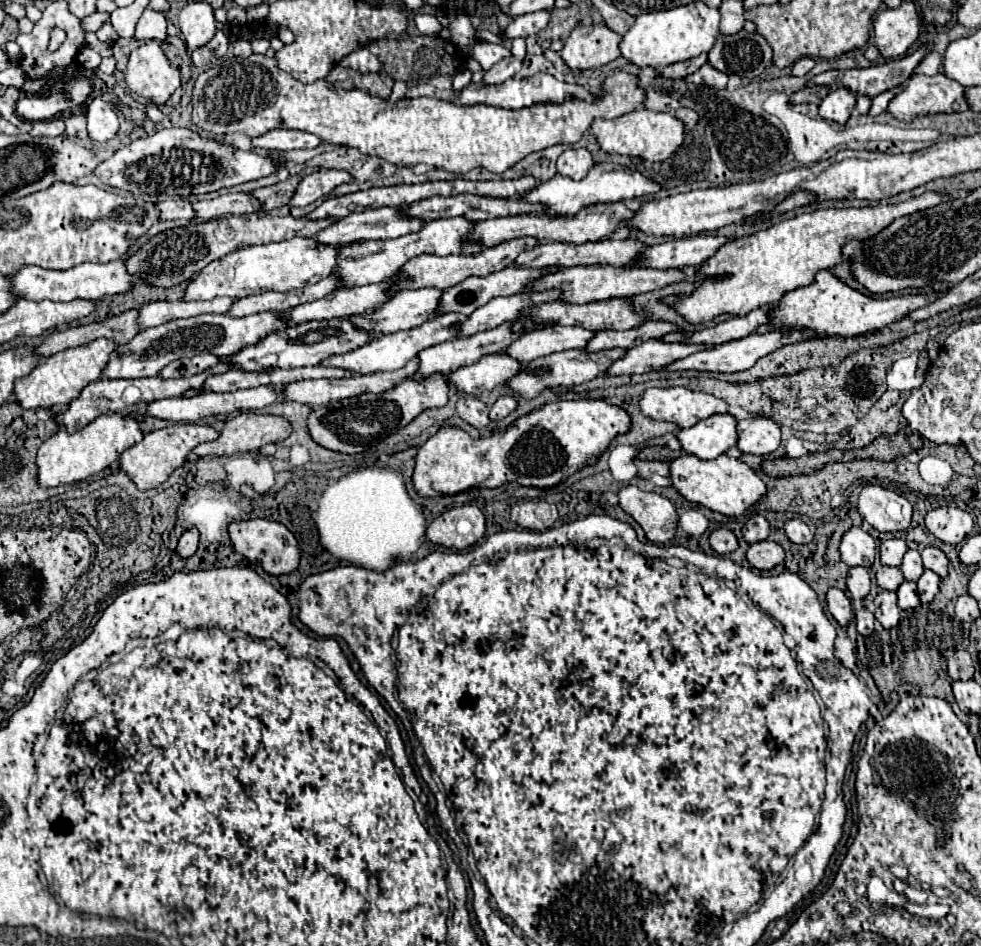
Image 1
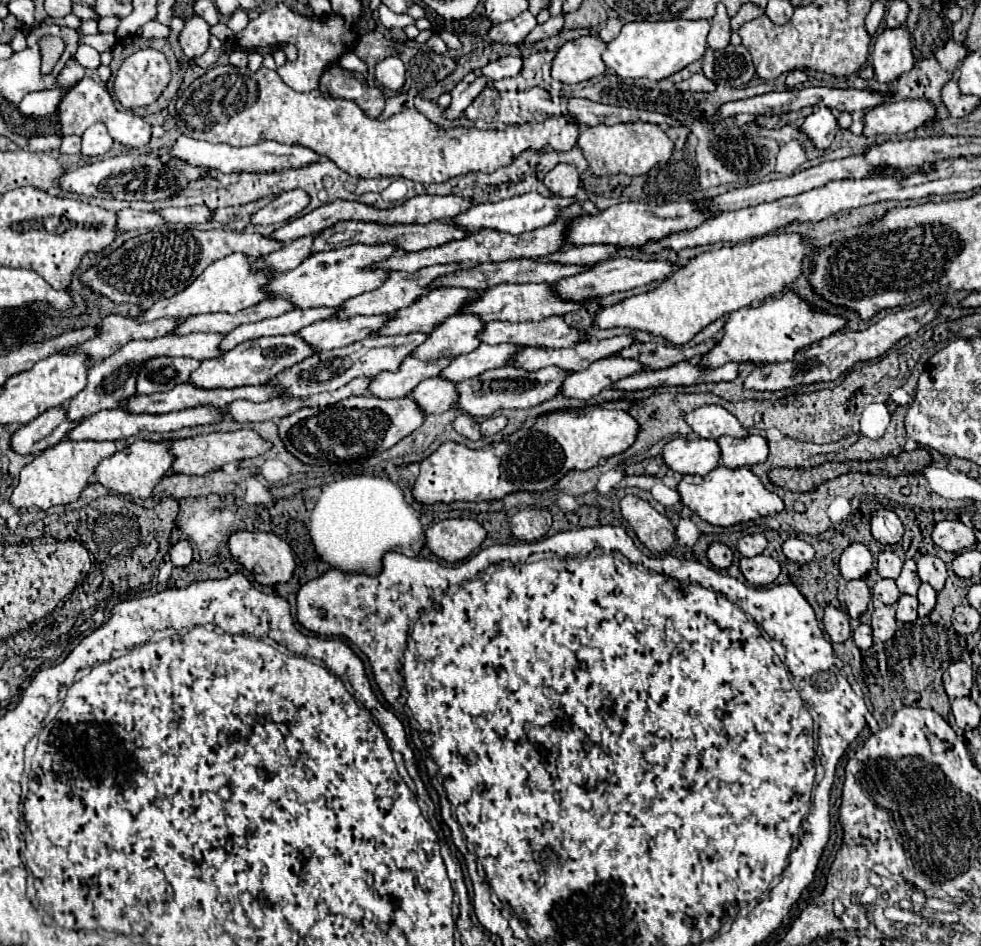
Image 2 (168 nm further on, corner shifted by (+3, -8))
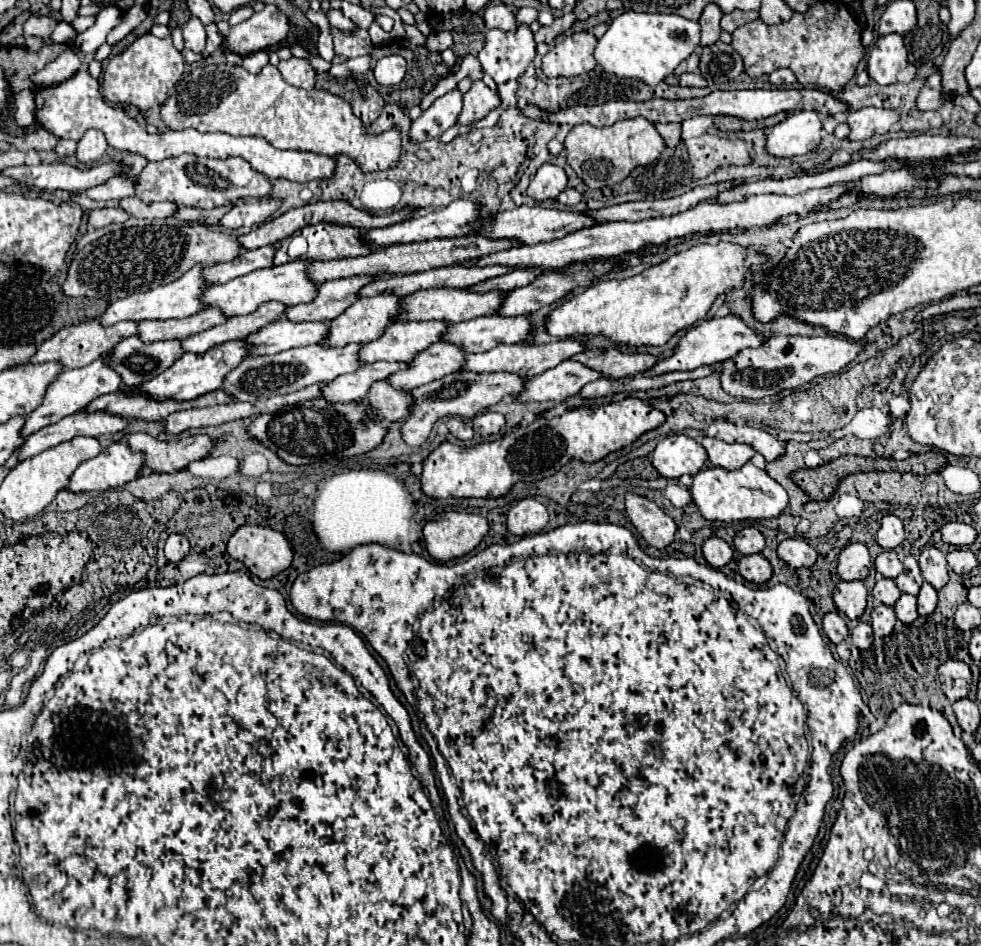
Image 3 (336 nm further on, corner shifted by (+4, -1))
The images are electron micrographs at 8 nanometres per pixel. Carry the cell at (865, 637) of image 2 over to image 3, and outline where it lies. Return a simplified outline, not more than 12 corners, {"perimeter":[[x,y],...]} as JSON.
{"perimeter":[[858,623],[852,643],[864,651],[872,645],[872,627]]}

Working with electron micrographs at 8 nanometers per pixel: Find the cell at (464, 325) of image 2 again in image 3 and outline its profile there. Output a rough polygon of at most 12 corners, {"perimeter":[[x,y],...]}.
{"perimeter":[[392,323],[358,351],[362,363],[414,359],[448,323]]}

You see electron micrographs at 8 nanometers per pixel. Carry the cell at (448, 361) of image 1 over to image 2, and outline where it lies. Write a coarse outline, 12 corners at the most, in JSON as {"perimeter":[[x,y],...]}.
{"perimeter":[[453,358],[403,360],[397,372],[383,372],[371,382],[379,398],[403,398],[413,388],[439,376]]}

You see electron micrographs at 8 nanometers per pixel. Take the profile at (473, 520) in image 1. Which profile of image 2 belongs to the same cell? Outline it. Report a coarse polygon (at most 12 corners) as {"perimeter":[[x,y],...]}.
{"perimeter":[[449,518],[425,532],[429,550],[447,562],[469,558],[485,528]]}

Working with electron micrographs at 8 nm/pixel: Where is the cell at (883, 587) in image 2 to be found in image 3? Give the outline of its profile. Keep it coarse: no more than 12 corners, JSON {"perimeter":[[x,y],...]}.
{"perimeter":[[880,577],[872,595],[894,607],[902,593],[894,579]]}

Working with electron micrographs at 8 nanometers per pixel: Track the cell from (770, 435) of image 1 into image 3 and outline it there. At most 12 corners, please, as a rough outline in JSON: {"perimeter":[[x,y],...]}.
{"perimeter":[[704,437],[712,467],[740,469],[756,455],[744,443]]}

